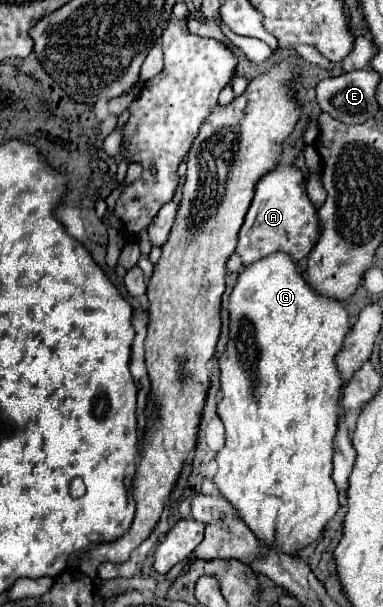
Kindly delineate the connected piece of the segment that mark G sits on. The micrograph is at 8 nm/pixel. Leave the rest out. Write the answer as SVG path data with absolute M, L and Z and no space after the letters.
M285 251L271 253L259 261L243 267L243 271L239 273L237 283L229 295L227 311L229 311L229 343L225 347L225 353L219 357L219 371L221 371L219 381L221 381L223 399L217 405L217 415L221 417L221 421L225 425L225 447L215 457L219 469L217 469L217 475L213 481L219 487L219 491L223 493L223 497L233 507L237 507L237 513L241 513L241 519L247 521L247 525L253 533L261 535L261 539L265 539L265 543L275 545L279 551L297 555L305 545L309 545L321 537L323 527L333 519L333 515L339 509L339 495L337 495L335 483L331 479L331 469L333 469L333 455L335 455L333 439L335 439L337 427L339 427L339 413L341 413L343 379L339 375L335 357L341 351L343 339L351 329L349 311L343 301L329 299L329 297L313 291L309 287L309 283L305 281L305 275L299 269L299 263L293 259L293 255L289 255Z

